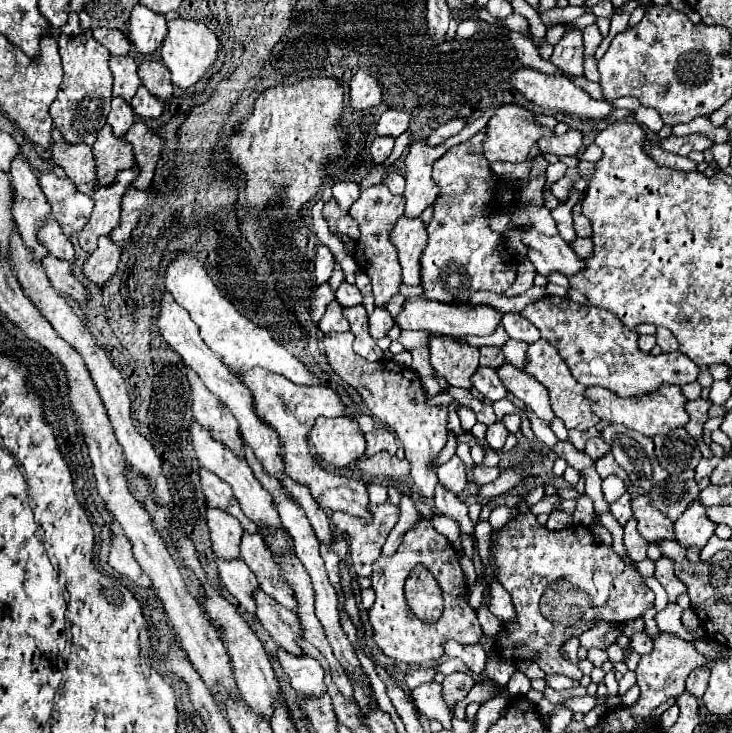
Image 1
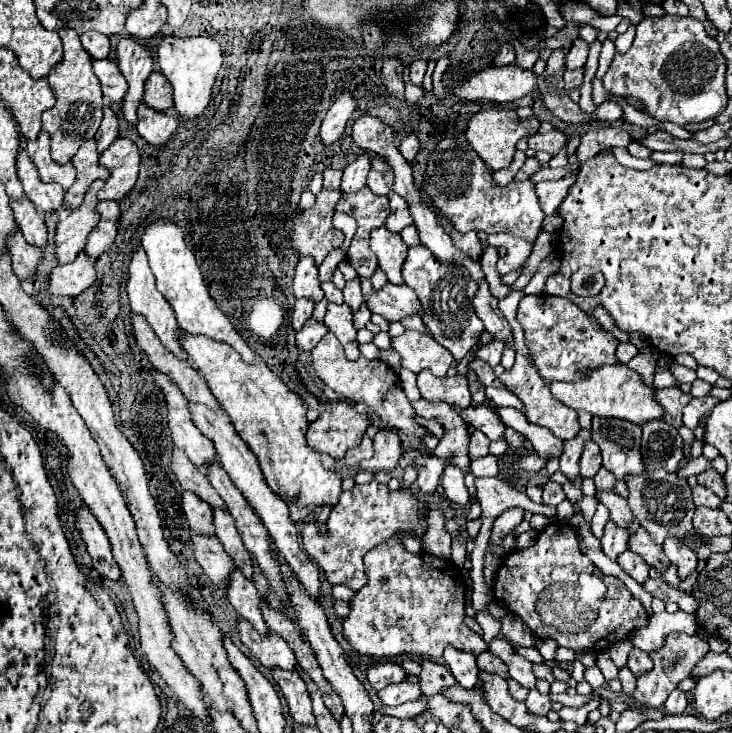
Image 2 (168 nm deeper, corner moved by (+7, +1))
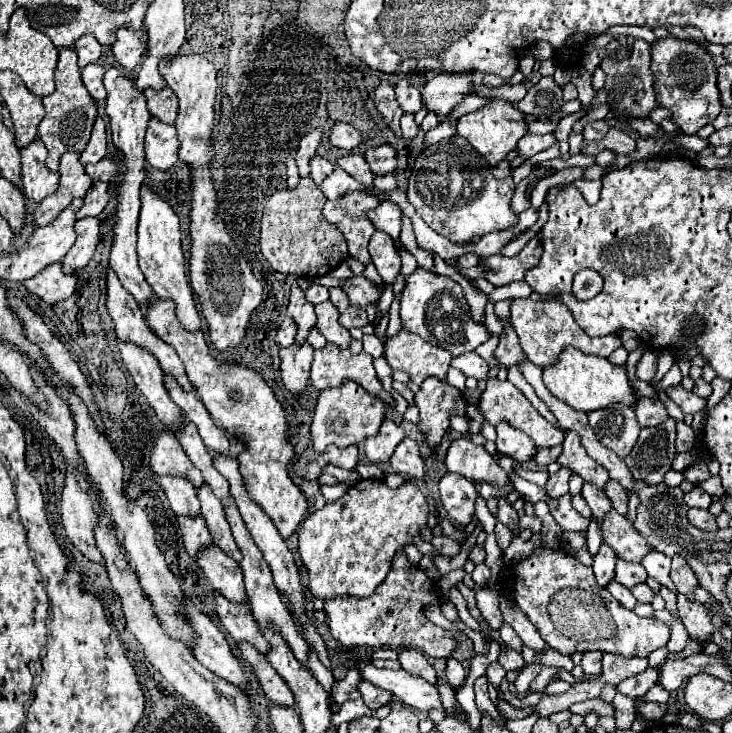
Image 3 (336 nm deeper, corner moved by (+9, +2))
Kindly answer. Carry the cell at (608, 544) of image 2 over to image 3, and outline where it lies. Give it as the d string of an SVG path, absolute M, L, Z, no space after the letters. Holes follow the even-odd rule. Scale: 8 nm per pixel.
M603 543L599 553L595 555L595 563L593 563L593 571L595 571L597 583L601 583L601 587L605 587L615 577L615 561L617 561L615 551L607 543Z

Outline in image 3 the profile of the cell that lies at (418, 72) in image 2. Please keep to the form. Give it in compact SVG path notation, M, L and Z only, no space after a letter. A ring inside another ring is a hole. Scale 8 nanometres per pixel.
M409 77L399 79L395 91L397 91L397 99L399 99L403 111L417 113L421 109L421 93L419 93L419 87Z

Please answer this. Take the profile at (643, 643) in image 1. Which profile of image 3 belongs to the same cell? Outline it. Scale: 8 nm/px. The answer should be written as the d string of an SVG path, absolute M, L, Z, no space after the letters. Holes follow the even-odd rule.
M649 667L647 671L633 675L633 677L625 679L623 683L619 683L617 691L623 695L629 695L629 697L639 697L639 695L645 695L655 683L657 683L657 669Z

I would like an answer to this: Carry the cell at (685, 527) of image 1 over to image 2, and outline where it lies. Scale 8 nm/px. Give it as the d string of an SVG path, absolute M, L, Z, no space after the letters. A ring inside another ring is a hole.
M667 538L663 542L663 550L671 564L677 566L677 576L679 580L687 580L689 574L697 568L697 554L693 546L689 546L689 540L677 540L677 538Z

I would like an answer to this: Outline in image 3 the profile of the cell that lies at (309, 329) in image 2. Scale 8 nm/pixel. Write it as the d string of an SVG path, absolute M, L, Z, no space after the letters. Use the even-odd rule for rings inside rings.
M309 341L293 343L291 347L281 349L279 357L281 357L283 385L295 397L299 397L305 391L305 387L307 387L309 367L311 367L311 361L313 361L313 347L311 347Z

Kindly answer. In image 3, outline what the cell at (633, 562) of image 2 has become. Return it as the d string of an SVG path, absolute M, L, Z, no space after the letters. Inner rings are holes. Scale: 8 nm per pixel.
M619 559L617 569L615 569L615 579L631 589L637 583L643 583L647 579L647 571L639 563L629 563L629 561Z

